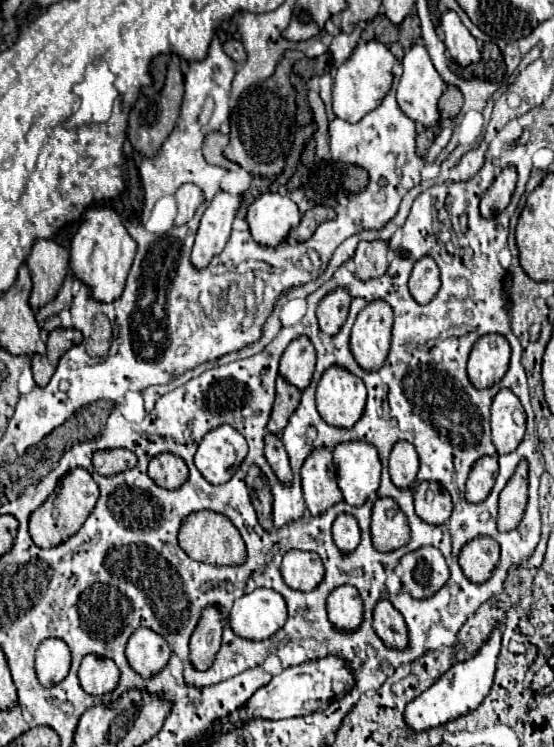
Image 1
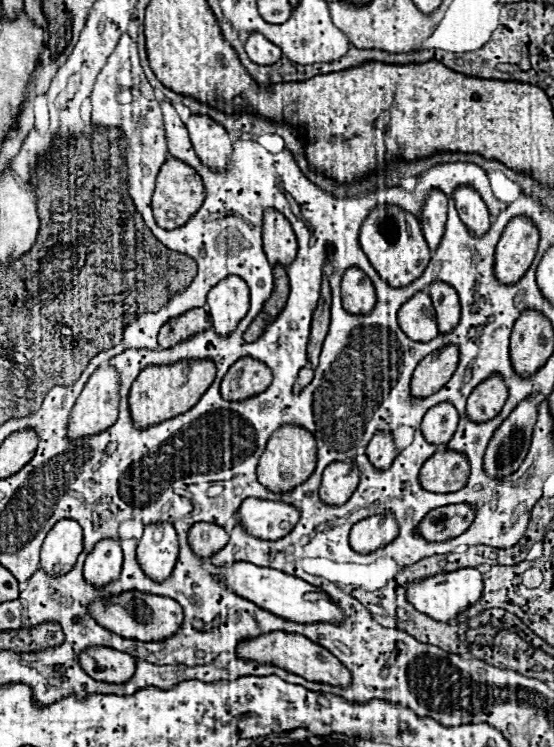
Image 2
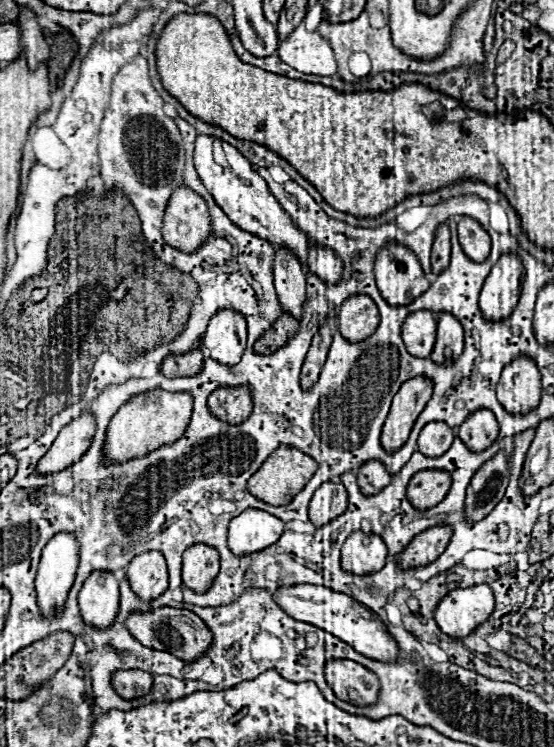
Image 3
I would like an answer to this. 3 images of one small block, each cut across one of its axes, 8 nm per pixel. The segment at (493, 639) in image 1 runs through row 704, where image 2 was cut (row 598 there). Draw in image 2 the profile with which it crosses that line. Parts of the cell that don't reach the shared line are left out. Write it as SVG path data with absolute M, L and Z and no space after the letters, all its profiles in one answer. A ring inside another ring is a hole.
M460 568L454 572L440 572L436 576L428 576L424 580L416 580L408 584L406 596L408 602L422 614L440 620L440 622L450 622L456 620L456 616L474 604L482 594L482 574L476 568Z

